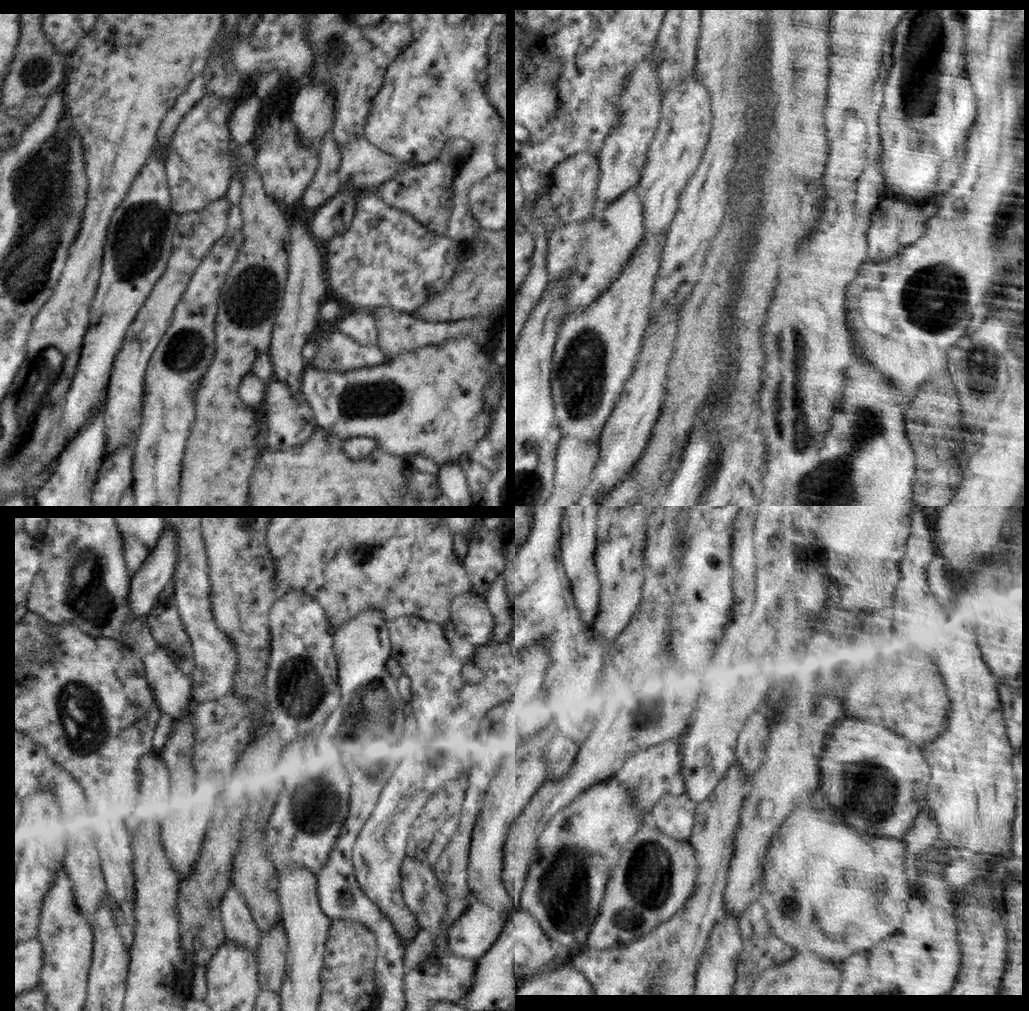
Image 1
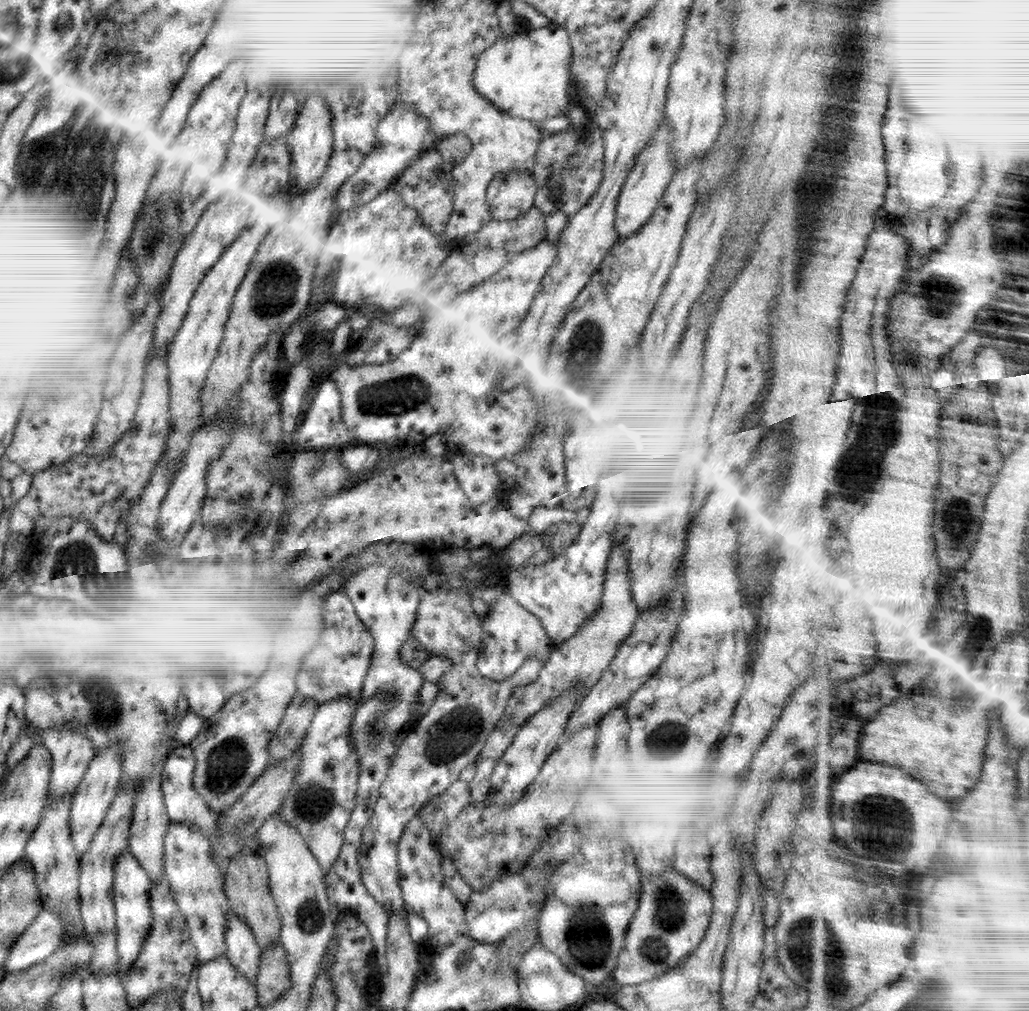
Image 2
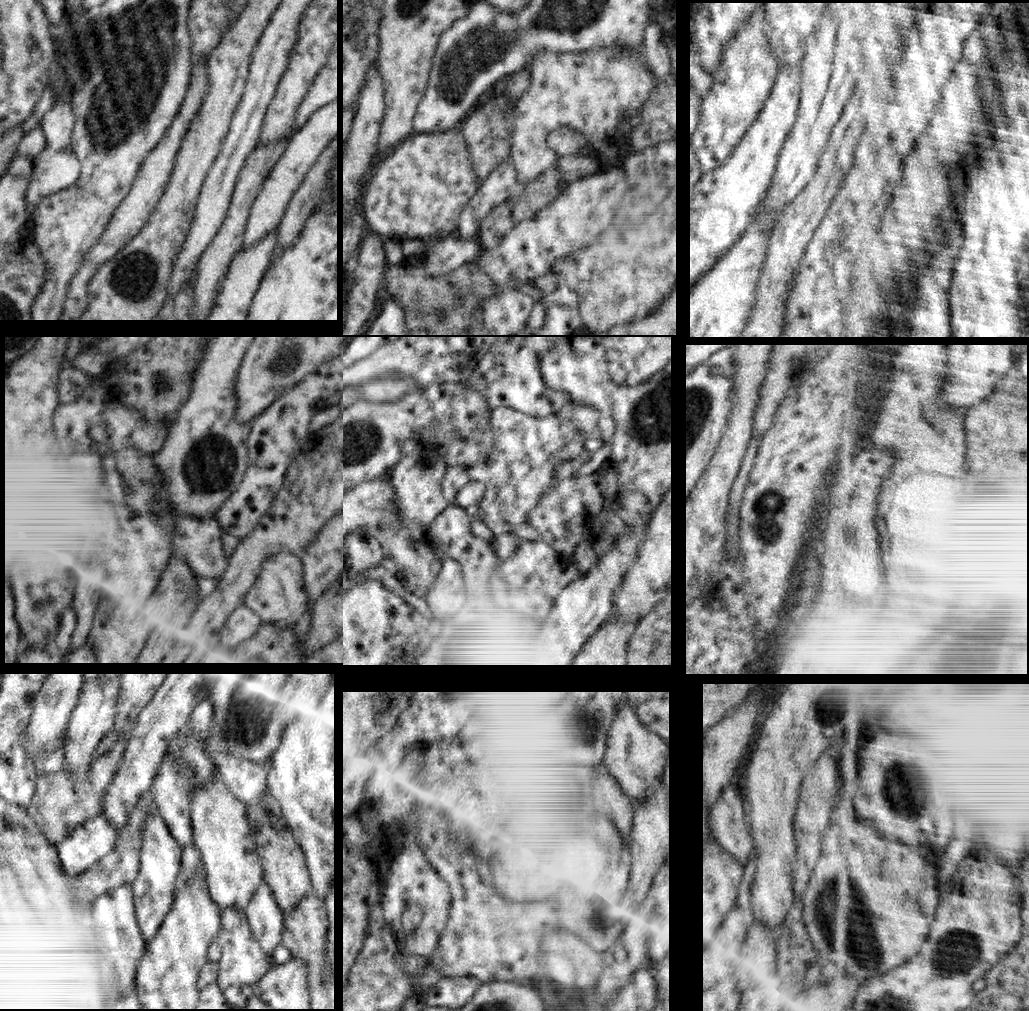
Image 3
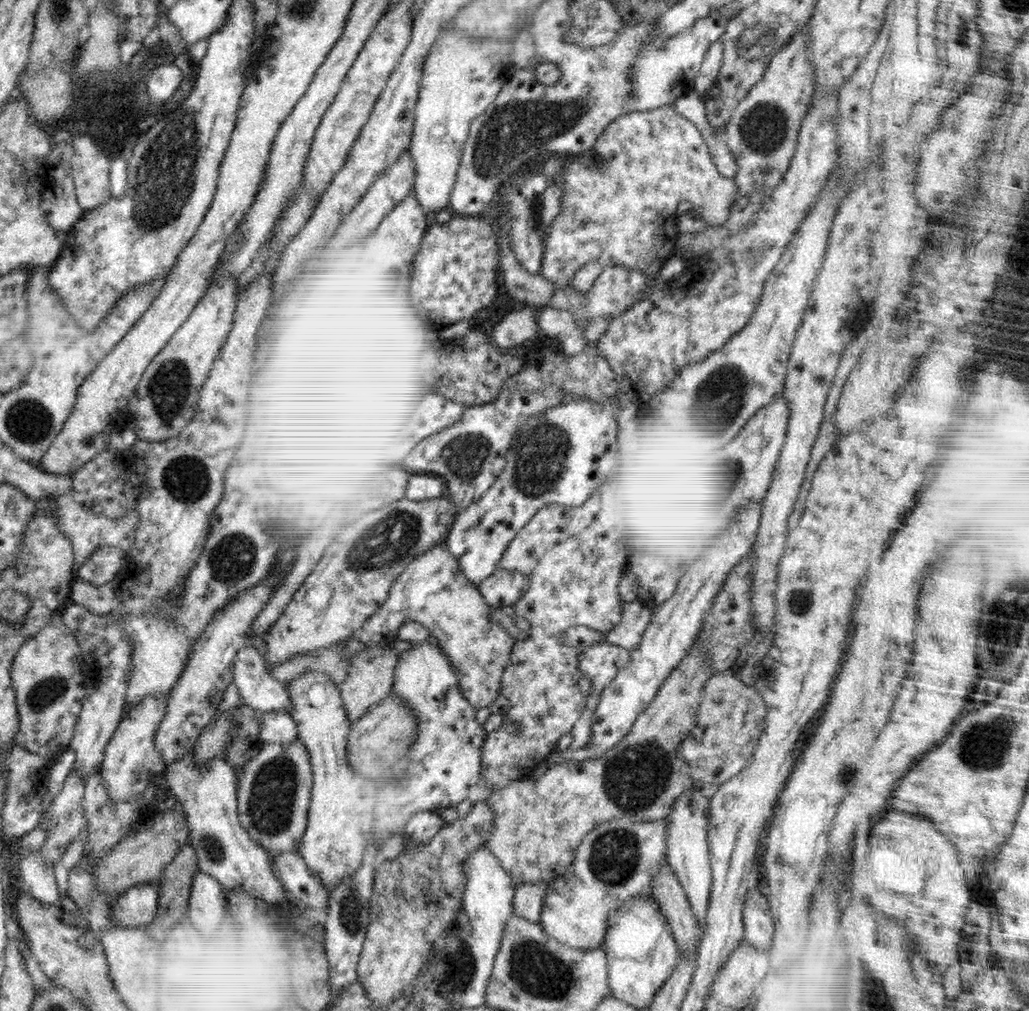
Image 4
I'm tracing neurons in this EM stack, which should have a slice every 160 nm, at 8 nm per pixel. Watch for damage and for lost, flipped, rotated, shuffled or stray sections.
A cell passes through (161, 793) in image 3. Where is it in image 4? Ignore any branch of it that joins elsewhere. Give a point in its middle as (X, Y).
(207, 909)

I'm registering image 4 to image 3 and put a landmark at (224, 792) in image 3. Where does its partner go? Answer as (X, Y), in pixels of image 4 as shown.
(245, 868)

